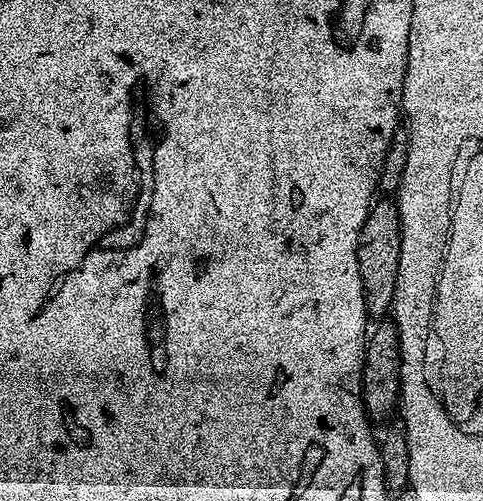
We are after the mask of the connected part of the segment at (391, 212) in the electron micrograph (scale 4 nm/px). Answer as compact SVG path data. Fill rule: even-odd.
M386 198L375 201L366 217L365 226L361 229L357 252L362 291L364 292L365 306L369 317L385 317L392 309L398 280L401 239L402 231L399 224L397 205Z

